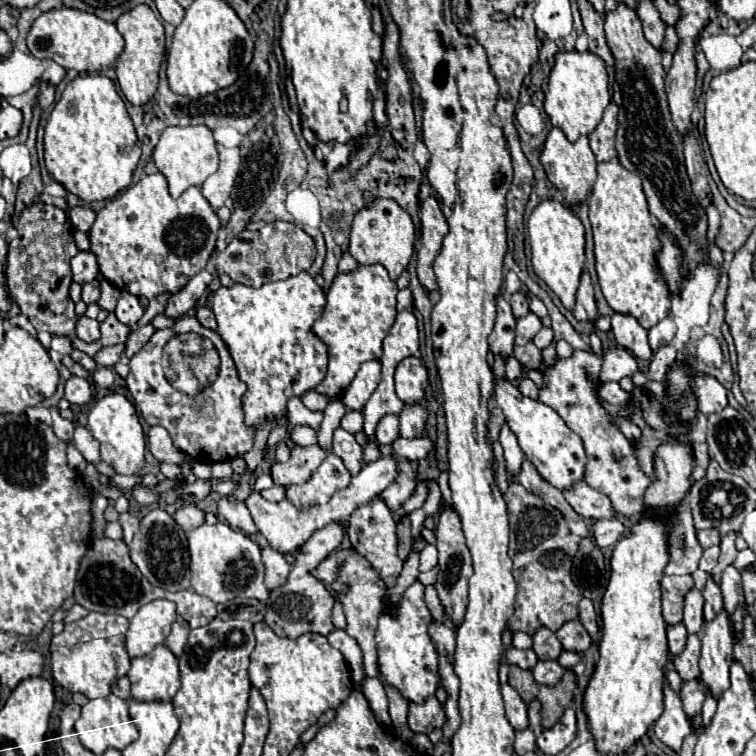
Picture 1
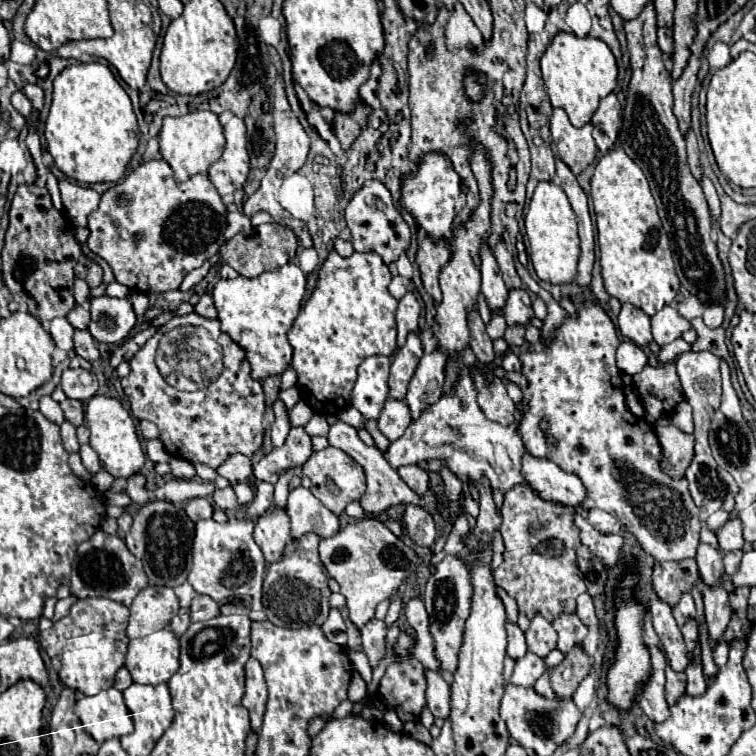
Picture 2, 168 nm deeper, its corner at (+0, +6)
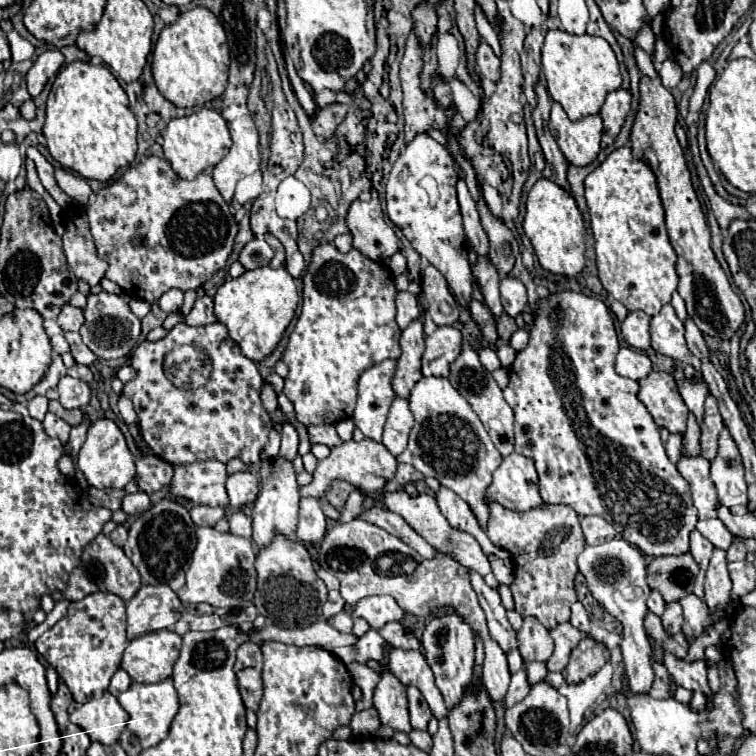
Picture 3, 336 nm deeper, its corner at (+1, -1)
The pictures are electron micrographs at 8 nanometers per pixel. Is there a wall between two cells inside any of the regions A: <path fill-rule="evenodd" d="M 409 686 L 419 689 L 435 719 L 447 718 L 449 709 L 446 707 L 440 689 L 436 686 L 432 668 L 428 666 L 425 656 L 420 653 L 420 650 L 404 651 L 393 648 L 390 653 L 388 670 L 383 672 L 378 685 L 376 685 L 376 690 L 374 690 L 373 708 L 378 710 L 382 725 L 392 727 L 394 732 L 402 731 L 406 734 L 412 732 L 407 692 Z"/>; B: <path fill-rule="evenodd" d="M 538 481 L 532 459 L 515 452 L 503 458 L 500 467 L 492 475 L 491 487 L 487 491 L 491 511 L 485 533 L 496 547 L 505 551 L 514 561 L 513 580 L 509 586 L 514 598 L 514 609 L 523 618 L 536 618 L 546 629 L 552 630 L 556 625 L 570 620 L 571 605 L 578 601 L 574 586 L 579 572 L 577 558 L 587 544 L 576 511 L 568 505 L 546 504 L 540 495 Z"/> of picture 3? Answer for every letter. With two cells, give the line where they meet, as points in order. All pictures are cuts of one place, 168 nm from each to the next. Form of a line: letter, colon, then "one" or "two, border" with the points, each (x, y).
A: two, border (388, 670), (393, 672), (408, 686)
B: two, border (491, 502), (497, 501), (508, 508), (520, 511), (547, 505)

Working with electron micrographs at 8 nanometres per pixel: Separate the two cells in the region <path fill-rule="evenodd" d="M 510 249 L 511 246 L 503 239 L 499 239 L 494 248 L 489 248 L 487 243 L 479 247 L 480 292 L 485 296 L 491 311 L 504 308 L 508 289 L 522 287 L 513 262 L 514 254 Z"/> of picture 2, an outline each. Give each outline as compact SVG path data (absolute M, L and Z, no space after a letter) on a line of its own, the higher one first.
M499 239L495 247L492 248L495 258L497 259L498 268L502 274L503 280L508 289L521 288L521 278L517 275L515 270L514 258L512 252L510 252L511 246L508 246L503 239Z
M487 243L479 247L479 259L481 261L480 292L485 296L491 311L503 309L508 296L508 288L498 268L492 248L489 248Z

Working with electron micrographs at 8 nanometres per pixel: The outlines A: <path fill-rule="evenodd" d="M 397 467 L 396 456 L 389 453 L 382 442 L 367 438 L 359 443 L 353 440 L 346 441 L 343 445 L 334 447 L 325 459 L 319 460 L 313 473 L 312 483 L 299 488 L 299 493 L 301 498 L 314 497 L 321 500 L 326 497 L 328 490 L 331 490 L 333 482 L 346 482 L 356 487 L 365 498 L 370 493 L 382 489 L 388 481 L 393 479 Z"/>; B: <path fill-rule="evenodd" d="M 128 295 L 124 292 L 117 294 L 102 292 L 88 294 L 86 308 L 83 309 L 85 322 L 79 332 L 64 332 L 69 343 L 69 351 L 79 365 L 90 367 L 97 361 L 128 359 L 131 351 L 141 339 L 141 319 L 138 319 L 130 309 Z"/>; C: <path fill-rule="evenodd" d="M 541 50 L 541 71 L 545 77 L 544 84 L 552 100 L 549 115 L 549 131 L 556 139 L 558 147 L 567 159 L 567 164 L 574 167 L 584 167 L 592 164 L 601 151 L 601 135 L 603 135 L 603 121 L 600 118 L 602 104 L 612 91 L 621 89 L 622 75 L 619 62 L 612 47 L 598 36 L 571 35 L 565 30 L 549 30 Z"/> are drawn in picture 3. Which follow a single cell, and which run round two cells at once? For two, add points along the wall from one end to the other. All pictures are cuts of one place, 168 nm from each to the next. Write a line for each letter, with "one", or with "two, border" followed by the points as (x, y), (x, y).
A: one
B: two, border (79, 332), (81, 340), (98, 358)
C: two, border (552, 101), (555, 100), (572, 120), (580, 119), (589, 114), (598, 114)

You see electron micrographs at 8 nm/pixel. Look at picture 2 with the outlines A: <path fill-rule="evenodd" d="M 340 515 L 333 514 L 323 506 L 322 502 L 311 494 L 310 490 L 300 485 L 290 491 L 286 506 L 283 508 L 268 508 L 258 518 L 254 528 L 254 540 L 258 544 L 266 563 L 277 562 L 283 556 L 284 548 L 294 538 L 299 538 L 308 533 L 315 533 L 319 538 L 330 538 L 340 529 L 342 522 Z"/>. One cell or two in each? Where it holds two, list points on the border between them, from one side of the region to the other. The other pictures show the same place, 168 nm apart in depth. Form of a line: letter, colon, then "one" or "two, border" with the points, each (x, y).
A: two, border (286, 506), (289, 531), (292, 538)

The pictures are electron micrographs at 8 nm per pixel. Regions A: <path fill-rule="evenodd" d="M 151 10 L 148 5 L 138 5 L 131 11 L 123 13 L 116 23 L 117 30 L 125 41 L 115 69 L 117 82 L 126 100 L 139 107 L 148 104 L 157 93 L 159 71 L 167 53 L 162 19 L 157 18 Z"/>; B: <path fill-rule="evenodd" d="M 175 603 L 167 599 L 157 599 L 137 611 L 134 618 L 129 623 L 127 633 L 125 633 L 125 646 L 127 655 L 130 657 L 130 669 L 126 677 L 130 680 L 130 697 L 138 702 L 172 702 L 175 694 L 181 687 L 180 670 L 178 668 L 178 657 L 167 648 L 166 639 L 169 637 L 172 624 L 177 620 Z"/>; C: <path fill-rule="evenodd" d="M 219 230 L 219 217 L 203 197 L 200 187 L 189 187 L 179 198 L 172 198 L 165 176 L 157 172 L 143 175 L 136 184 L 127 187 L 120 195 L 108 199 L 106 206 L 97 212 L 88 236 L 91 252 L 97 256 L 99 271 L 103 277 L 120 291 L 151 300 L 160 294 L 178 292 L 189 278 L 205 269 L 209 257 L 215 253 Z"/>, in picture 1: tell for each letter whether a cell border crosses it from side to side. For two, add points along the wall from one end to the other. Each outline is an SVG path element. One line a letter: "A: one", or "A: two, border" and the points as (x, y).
A: one
B: two, border (164, 644), (160, 643), (148, 653), (130, 659)
C: one

